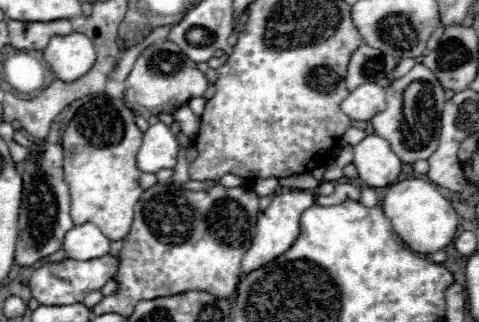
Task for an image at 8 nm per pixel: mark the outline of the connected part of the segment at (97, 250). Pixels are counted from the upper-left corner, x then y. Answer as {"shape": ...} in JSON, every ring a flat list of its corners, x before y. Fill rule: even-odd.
{"shape":[[83,223,79,227,73,227,65,235,63,249,69,259,89,261,89,259,99,259,107,255,111,249,111,241,99,231,97,225]]}

